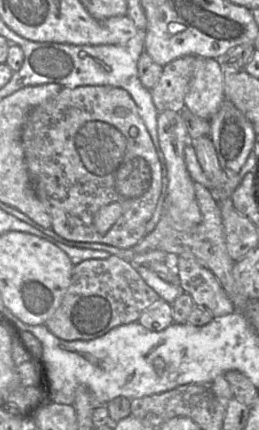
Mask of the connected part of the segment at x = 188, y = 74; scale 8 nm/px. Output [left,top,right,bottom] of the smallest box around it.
[151,55,196,112]

